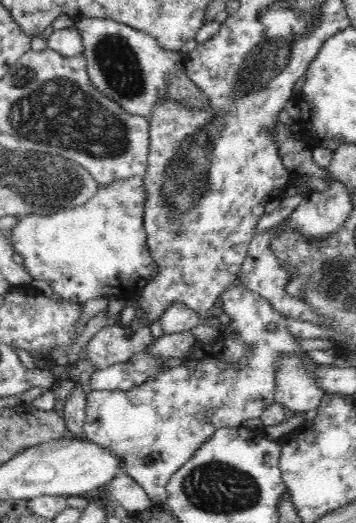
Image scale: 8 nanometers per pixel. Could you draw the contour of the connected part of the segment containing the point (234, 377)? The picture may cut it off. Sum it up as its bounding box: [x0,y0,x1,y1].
[84,278,303,507]

